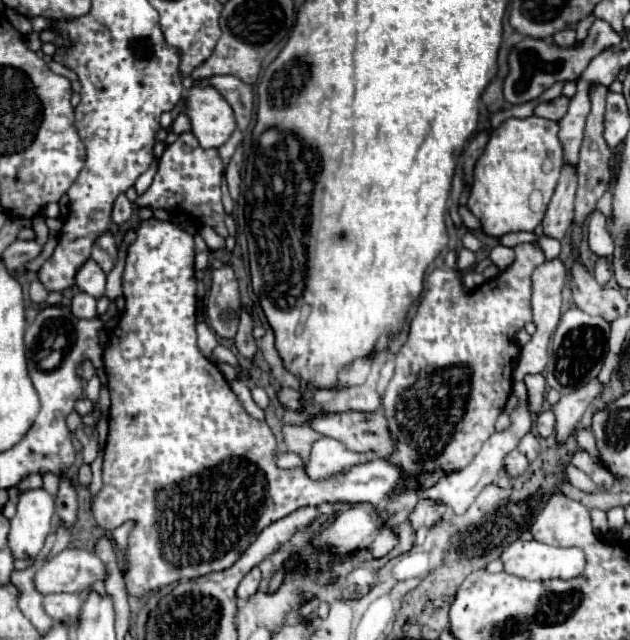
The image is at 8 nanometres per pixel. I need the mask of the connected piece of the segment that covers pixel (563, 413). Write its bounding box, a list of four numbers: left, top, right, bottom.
[553,379,601,445]

